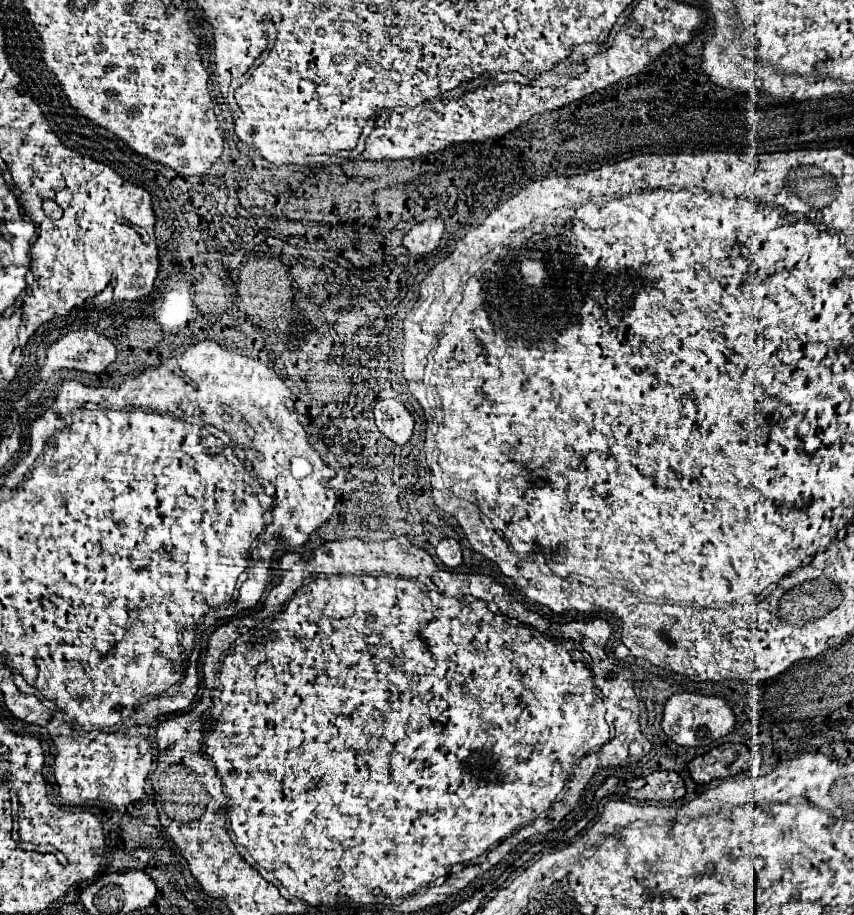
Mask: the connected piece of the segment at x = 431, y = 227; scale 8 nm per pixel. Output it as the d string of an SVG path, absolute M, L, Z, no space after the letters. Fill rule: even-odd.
M426 219L424 223L412 227L412 231L404 237L404 247L412 255L428 255L432 253L444 233L444 223L440 219Z

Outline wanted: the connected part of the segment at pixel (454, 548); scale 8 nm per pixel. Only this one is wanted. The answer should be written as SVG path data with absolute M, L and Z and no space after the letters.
M442 539L436 547L436 553L446 567L458 567L462 563L462 549L456 539Z

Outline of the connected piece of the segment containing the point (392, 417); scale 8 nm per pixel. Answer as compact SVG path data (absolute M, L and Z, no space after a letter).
M382 399L374 407L374 417L378 429L396 445L408 443L412 429L414 429L414 419L410 411L396 399Z

